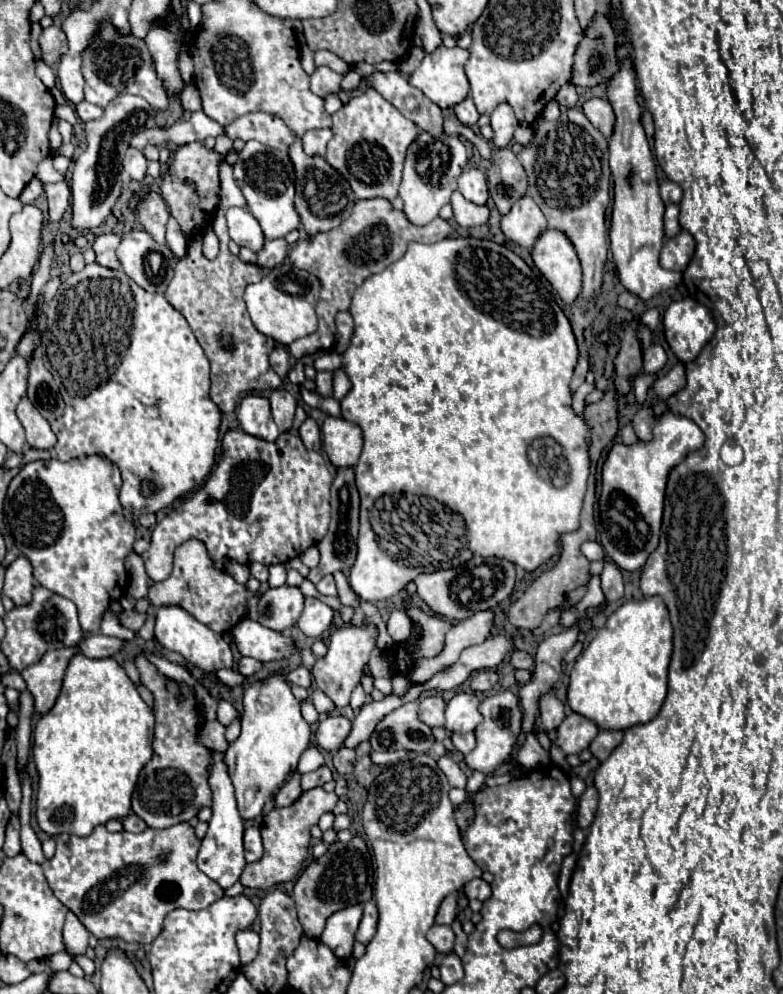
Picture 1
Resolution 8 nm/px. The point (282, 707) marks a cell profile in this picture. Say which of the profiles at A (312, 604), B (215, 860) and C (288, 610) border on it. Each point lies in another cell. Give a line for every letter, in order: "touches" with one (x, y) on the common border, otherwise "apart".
A: apart
B: touches (234, 790)
C: apart

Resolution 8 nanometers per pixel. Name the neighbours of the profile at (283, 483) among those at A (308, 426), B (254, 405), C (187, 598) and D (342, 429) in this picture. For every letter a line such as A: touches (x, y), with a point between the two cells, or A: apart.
A: touches (304, 444)
B: touches (258, 436)
C: touches (178, 545)
D: touches (326, 457)

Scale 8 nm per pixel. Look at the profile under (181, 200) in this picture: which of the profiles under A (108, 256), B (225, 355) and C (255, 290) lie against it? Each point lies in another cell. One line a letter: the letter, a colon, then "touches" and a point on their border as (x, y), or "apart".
A: apart
B: touches (219, 192)
C: apart

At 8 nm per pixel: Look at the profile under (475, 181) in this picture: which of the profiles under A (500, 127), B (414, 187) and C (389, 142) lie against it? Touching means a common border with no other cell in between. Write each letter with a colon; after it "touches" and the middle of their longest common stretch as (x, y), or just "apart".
A: apart
B: touches (460, 174)
C: apart

